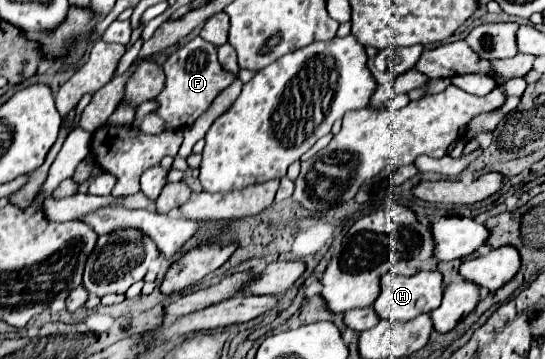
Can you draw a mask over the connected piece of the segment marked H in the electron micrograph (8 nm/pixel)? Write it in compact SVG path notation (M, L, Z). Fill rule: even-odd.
M418 272L414 276L398 276L398 274L386 274L382 278L382 290L380 296L374 300L372 308L380 318L386 320L412 320L418 314L428 314L436 306L440 306L442 298L442 276L438 272Z

